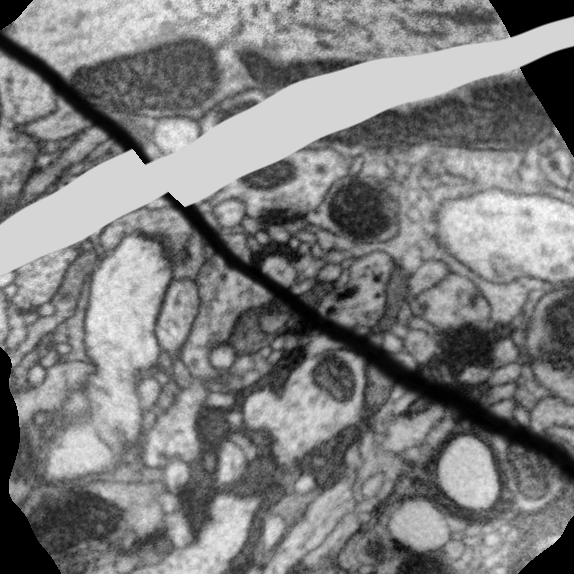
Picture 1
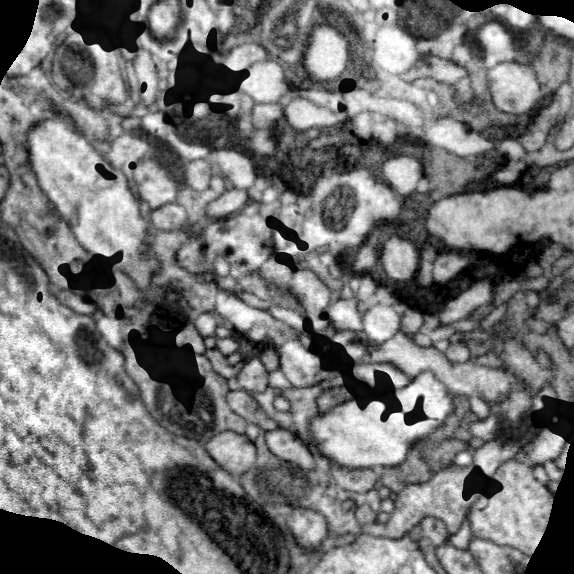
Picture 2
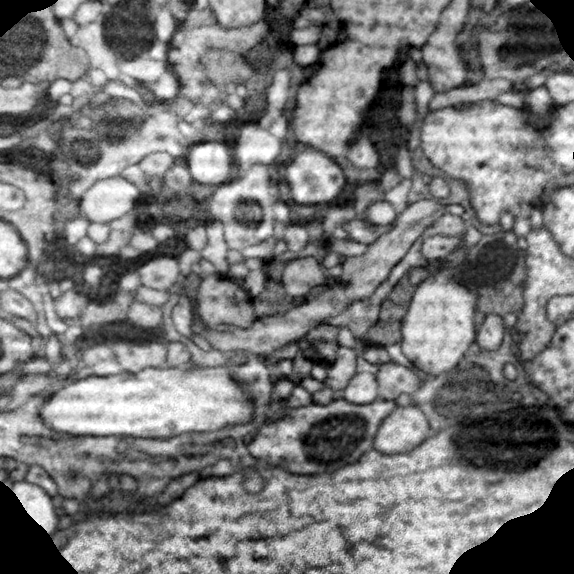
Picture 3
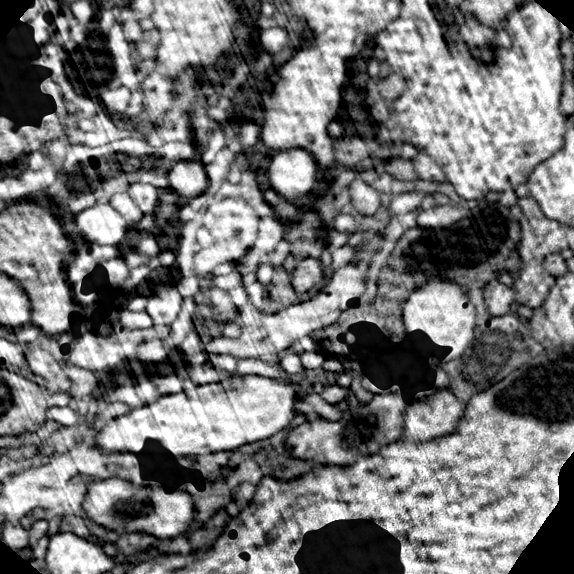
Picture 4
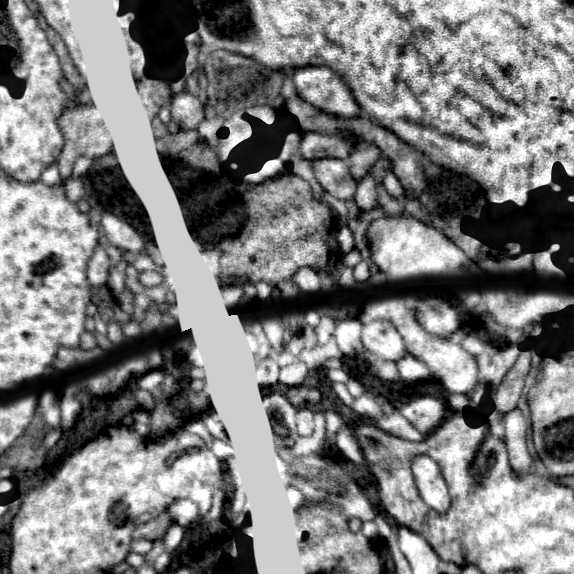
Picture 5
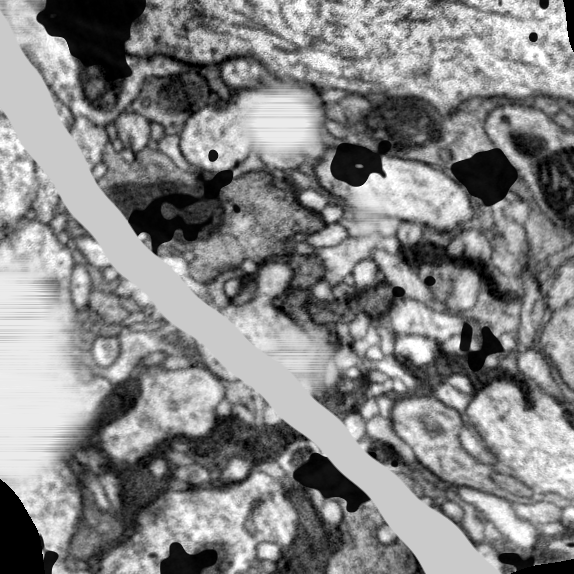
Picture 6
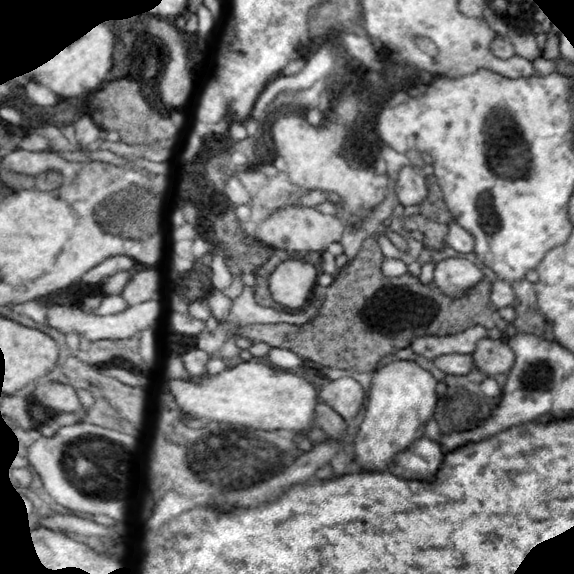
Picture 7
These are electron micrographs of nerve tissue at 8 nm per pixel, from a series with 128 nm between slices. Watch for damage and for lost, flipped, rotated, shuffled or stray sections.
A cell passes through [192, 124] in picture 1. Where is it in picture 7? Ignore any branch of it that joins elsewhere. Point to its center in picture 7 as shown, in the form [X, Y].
[422, 459]

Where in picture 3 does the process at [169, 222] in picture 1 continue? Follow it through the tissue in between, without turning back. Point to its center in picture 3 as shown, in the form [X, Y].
[490, 333]

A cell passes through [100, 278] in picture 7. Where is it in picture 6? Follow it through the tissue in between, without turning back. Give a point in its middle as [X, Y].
[446, 393]

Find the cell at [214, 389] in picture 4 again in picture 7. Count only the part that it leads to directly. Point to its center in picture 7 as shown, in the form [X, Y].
[253, 394]

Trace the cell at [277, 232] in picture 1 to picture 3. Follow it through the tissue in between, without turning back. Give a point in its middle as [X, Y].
[301, 365]

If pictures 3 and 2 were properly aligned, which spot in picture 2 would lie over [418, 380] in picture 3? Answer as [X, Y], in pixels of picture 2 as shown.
[278, 447]

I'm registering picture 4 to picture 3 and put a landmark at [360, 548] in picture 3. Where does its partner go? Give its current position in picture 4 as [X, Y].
[404, 532]

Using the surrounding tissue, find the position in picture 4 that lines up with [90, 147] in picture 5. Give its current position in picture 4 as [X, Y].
[524, 239]

